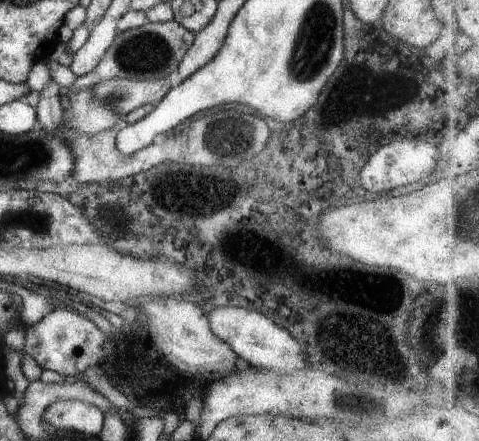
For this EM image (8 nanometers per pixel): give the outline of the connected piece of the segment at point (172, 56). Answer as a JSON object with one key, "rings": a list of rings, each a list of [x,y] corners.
{"rings":[[[173,20],[164,23],[145,22],[137,28],[117,32],[99,64],[90,73],[77,77],[69,88],[79,92],[109,79],[152,81],[172,76],[193,39],[192,32]]]}

